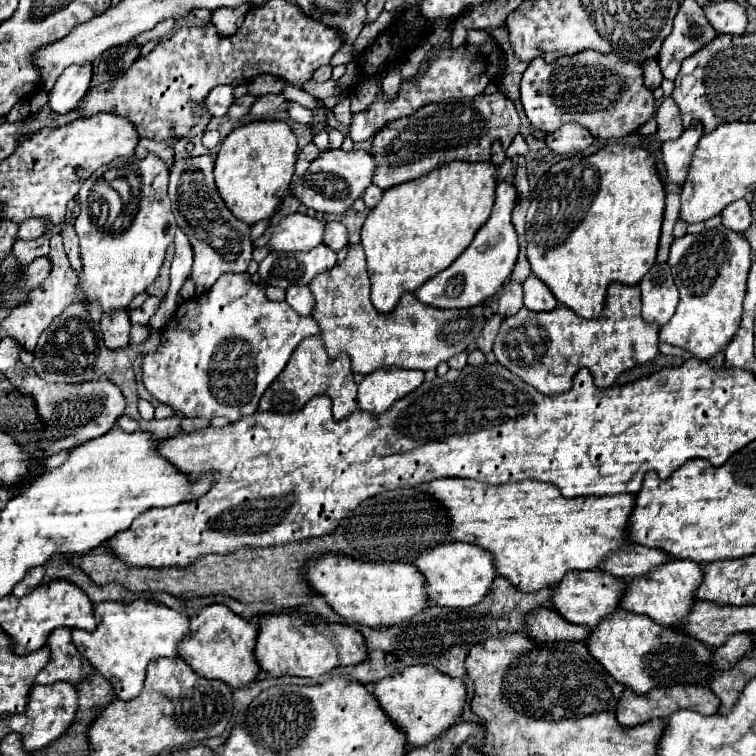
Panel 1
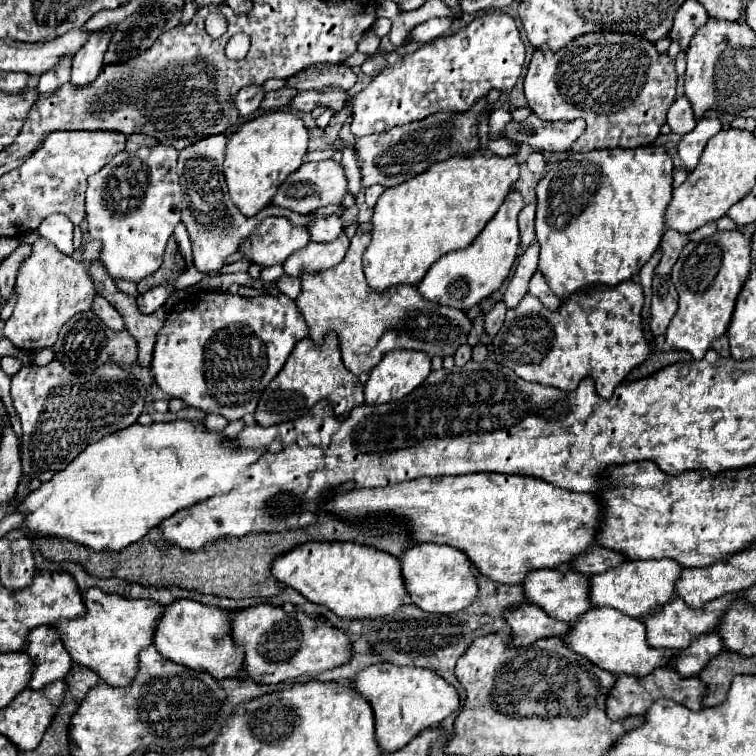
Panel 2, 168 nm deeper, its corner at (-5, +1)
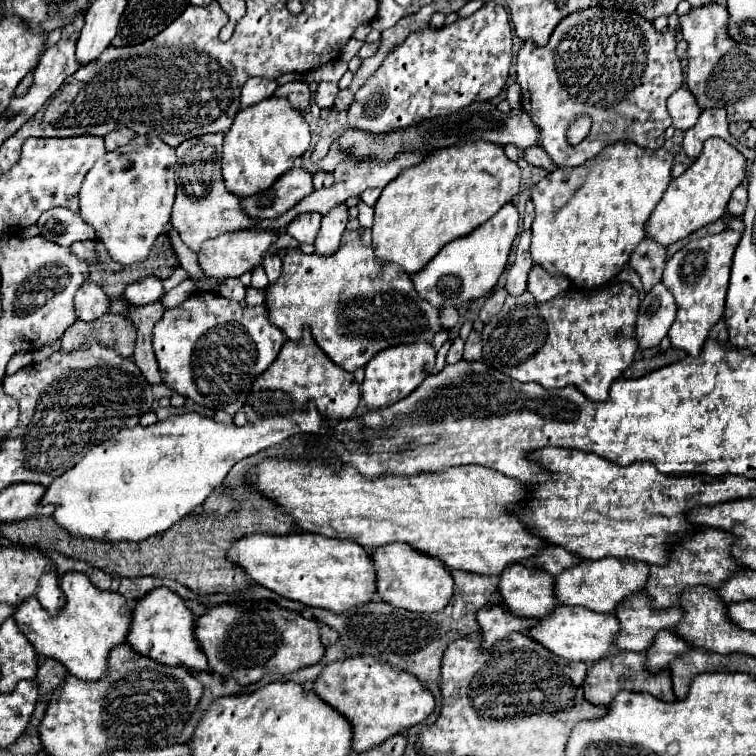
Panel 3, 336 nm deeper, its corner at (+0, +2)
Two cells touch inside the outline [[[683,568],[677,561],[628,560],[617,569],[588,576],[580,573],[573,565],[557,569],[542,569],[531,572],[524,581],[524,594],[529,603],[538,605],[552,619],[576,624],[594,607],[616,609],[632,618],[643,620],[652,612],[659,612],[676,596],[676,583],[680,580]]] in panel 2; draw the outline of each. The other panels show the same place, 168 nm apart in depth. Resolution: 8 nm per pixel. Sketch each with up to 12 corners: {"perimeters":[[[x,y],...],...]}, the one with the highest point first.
{"perimeters":[[[668,558],[591,576],[594,607],[643,620],[671,604],[682,572]],[[573,565],[531,572],[529,603],[570,625],[594,608]]]}

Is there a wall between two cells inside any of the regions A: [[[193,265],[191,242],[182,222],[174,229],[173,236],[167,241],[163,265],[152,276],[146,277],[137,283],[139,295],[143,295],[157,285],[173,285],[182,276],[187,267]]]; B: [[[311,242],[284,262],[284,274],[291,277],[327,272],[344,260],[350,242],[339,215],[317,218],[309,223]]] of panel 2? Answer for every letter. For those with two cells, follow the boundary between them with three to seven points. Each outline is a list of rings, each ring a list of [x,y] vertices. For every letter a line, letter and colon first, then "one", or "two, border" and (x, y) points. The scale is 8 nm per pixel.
A: two, border (174, 236), (177, 249), (186, 267)
B: two, border (343, 232), (334, 240), (311, 242)

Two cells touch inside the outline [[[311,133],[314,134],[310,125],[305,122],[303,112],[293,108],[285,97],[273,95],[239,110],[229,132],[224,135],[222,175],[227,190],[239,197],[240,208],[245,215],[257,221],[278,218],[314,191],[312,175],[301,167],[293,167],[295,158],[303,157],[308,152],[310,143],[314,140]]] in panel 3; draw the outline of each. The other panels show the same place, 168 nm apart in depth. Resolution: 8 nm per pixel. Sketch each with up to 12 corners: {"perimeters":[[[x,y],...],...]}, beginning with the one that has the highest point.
{"perimeters":[[[273,95],[240,109],[222,146],[239,199],[268,190],[314,140]],[[290,168],[268,190],[240,199],[253,220],[278,218],[314,191]]]}

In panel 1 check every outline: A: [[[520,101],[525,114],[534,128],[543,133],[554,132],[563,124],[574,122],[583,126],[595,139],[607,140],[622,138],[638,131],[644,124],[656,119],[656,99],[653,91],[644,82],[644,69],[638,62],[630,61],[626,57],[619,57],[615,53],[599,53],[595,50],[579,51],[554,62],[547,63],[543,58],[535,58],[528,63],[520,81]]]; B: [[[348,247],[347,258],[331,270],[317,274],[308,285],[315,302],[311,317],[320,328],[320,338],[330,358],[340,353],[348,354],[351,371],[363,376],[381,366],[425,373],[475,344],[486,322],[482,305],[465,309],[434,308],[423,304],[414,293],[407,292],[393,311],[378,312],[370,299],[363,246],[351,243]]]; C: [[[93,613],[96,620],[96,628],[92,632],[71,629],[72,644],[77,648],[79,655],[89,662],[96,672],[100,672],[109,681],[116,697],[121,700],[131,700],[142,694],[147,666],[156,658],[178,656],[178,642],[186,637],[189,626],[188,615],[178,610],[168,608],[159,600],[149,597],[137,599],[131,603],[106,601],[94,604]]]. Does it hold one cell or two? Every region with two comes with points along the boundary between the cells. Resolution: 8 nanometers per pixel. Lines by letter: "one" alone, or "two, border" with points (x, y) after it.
A: one
B: one
C: one

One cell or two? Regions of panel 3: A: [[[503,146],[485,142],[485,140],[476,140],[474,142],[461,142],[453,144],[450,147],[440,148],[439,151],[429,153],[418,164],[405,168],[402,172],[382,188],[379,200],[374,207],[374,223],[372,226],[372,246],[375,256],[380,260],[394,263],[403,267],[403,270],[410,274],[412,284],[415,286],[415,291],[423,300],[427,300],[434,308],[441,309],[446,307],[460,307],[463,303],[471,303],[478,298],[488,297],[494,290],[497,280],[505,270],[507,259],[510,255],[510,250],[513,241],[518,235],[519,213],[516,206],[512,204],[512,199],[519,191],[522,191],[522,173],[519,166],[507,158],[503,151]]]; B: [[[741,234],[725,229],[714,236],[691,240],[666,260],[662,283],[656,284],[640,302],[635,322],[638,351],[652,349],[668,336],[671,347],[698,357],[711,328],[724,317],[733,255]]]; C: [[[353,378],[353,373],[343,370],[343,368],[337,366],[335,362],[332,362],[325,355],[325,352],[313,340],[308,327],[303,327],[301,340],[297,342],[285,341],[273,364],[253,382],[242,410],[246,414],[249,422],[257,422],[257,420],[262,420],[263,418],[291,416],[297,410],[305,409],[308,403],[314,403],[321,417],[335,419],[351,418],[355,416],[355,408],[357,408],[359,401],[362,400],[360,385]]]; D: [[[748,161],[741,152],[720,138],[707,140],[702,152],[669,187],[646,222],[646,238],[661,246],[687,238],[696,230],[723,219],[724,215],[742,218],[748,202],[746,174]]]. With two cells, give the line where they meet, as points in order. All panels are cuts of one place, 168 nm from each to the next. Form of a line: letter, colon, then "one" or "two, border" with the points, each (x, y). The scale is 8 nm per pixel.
A: two, border (511, 202), (505, 203), (492, 216), (469, 233), (449, 241), (427, 263), (410, 274)
B: two, border (662, 283), (670, 292), (676, 306), (674, 319), (668, 328), (668, 335)
C: one
D: two, border (744, 182), (739, 183), (730, 193), (725, 208), (726, 214)

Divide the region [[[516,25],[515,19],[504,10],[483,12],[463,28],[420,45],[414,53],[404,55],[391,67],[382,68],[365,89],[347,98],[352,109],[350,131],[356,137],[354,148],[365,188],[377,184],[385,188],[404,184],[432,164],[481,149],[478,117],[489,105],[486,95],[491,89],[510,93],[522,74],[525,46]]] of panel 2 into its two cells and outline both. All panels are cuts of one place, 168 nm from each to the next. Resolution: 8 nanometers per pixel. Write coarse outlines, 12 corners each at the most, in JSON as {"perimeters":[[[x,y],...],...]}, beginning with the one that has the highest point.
{"perimeters":[[[504,10],[420,45],[347,98],[360,138],[510,93]],[[484,96],[356,138],[362,184],[395,187],[481,149]]]}

